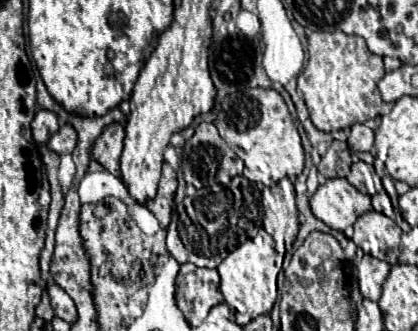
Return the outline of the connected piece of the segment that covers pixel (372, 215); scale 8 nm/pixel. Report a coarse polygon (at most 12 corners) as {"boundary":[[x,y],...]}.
{"boundary":[[371,210],[355,222],[353,242],[397,264],[401,228]]}

